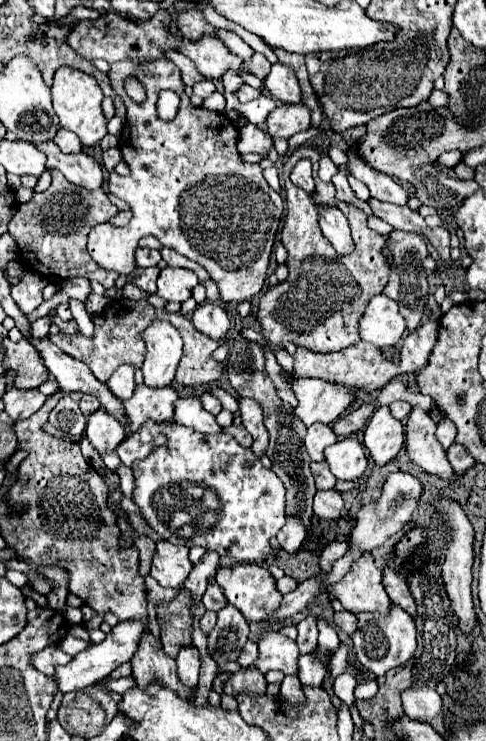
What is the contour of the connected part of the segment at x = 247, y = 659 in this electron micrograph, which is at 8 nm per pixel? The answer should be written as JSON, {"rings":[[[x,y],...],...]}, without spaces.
{"rings":[[[248,641],[248,643],[242,647],[242,653],[240,653],[240,657],[238,657],[238,663],[240,663],[242,667],[252,667],[256,659],[258,659],[258,645],[256,645],[256,641]]]}

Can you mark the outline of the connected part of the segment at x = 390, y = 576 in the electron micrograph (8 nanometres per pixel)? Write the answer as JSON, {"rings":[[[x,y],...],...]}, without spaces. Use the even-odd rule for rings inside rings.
{"rings":[[[384,569],[384,589],[388,593],[388,597],[392,599],[394,605],[402,607],[410,617],[414,617],[416,613],[416,605],[414,605],[414,597],[408,589],[408,583],[396,575],[394,569]]]}

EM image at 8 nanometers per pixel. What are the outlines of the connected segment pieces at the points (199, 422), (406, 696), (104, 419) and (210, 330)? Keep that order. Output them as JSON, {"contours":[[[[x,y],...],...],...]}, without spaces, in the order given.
{"contours":[[[[182,397],[176,401],[176,409],[174,409],[174,421],[178,425],[190,427],[194,431],[200,433],[220,433],[222,427],[216,423],[216,417],[212,413],[208,413],[202,403],[198,401],[198,397]]],[[[412,687],[408,691],[402,693],[402,703],[404,703],[404,711],[410,719],[416,721],[430,721],[436,719],[442,711],[444,711],[444,701],[442,697],[428,687]]],[[[100,409],[90,415],[86,437],[98,453],[116,453],[118,445],[126,439],[126,431],[112,415]]],[[[210,301],[196,307],[196,311],[192,315],[192,323],[200,333],[204,333],[212,339],[222,339],[226,335],[226,331],[230,329],[226,311],[220,305],[210,303]]]]}

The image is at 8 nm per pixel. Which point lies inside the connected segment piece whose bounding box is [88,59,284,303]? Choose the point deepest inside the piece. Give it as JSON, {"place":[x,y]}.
{"place":[188,187]}

